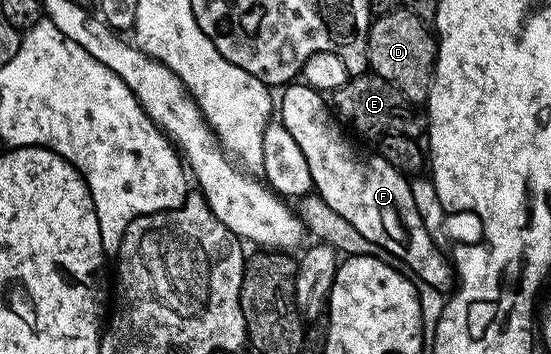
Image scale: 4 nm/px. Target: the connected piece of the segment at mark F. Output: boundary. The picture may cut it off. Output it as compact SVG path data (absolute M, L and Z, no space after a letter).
M292 82L281 92L284 93L278 96L278 120L290 130L294 142L302 146L302 154L306 154L315 195L323 198L334 214L346 218L362 238L389 252L387 255L403 265L420 284L451 289L453 265L445 253L445 257L440 253L439 246L432 241L435 240L433 233L422 222L422 214L418 214L418 206L414 206L409 177L390 166L384 156L359 152L348 141L345 125L334 115L329 101L310 85Z

